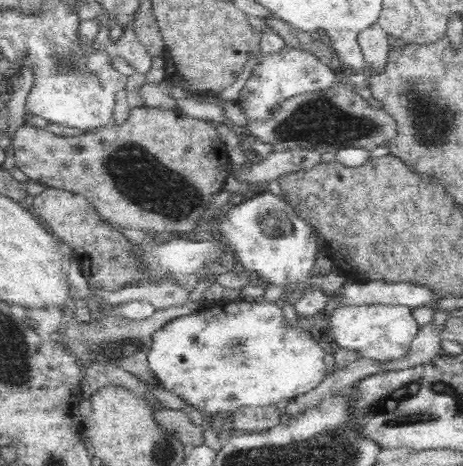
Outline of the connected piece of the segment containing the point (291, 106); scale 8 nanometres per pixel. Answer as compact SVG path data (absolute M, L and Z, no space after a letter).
M351 81L335 82L328 90L309 92L285 100L274 118L267 121L249 121L247 135L274 146L276 152L304 147L320 154L335 154L342 148L374 150L396 138L399 133L397 120L383 107L372 106L355 91Z

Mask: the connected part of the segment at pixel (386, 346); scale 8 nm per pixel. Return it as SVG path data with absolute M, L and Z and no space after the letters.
M362 302L362 304L340 304L330 317L330 330L342 348L357 350L359 357L367 356L378 362L400 360L408 354L410 344L419 332L418 322L412 316L412 309L405 304L384 304L383 302Z

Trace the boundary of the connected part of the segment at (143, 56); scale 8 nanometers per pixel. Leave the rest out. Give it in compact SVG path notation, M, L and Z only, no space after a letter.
M130 24L124 27L124 32L117 41L104 42L104 38L98 34L95 36L98 46L104 46L104 50L110 54L110 58L121 56L135 72L146 74L152 66L152 56L146 50L144 44L139 41L138 35L130 29Z

